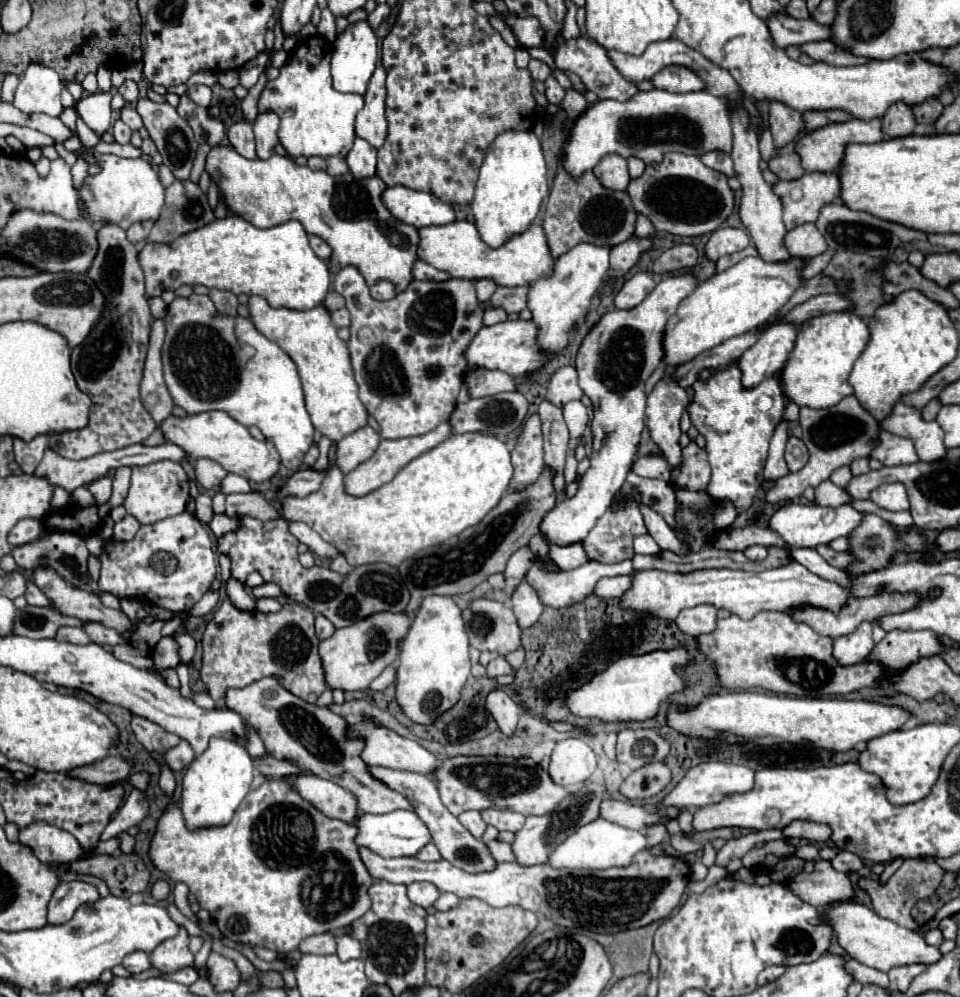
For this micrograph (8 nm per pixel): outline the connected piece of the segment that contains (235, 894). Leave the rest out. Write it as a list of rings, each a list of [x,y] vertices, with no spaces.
[[[271,779],[259,789],[249,791],[231,823],[221,827],[187,829],[181,807],[171,801],[157,821],[149,845],[149,859],[159,871],[169,875],[173,883],[181,881],[189,887],[189,893],[195,895],[199,907],[209,911],[223,935],[233,941],[287,953],[297,949],[305,937],[351,925],[351,921],[363,917],[371,907],[367,889],[373,877],[359,857],[355,833],[355,825],[323,815],[287,781]]]

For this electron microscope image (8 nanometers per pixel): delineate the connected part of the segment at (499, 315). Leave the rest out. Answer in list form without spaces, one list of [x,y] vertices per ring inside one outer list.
[[[485,307],[485,315],[483,315],[483,323],[485,325],[495,325],[499,321],[505,321],[507,313],[503,309],[493,309],[493,307]]]

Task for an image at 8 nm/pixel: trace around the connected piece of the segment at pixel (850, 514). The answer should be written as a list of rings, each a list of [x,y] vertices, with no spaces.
[[[785,503],[785,505],[781,505],[781,507],[769,517],[769,527],[771,527],[775,533],[779,533],[779,535],[781,535],[789,545],[793,545],[793,547],[817,547],[817,545],[821,545],[821,543],[831,543],[831,541],[837,539],[837,537],[849,535],[849,533],[859,525],[861,517],[863,517],[863,513],[855,511],[851,505],[841,505],[841,507],[833,509],[833,507],[821,507],[821,505]]]

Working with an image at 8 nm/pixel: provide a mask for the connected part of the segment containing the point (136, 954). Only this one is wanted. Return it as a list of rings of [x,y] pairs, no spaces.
[[[133,951],[123,959],[123,967],[129,969],[133,975],[137,975],[137,973],[149,969],[151,961],[149,961],[149,955],[145,951]]]

